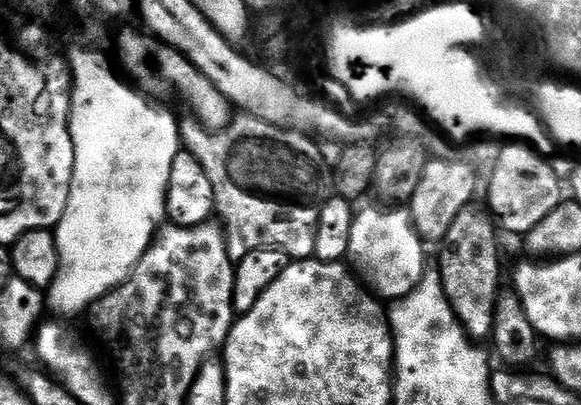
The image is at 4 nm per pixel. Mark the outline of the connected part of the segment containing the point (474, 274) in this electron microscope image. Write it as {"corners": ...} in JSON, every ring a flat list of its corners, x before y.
{"corners":[[467,206,455,218,445,238,444,248,447,249,440,258,438,269,452,310,469,337,487,339,492,332,493,312,500,293,500,252,496,240,497,225,493,217,478,206]]}

